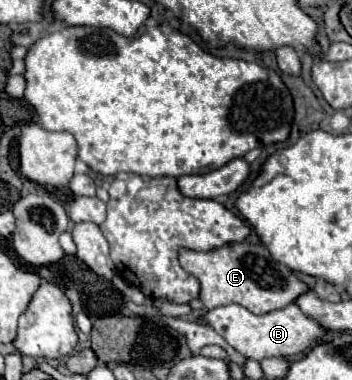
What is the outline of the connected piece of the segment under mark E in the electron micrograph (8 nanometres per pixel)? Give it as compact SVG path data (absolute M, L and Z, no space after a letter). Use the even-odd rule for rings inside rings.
M254 241L232 243L206 253L180 249L180 263L200 281L200 299L206 309L238 303L250 313L264 315L276 309L284 309L290 303L296 303L296 299L304 295L304 291L310 291L310 287L294 271L290 271L282 263L276 263L276 259L272 259L270 251L264 245Z

